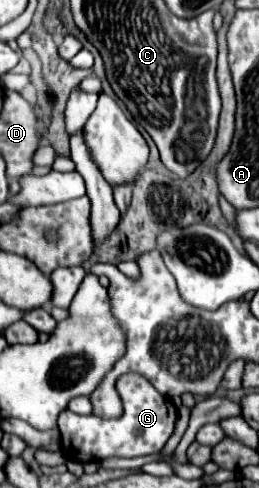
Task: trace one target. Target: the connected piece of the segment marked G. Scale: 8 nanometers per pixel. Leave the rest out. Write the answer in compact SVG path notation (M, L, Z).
M123 374L117 380L117 392L123 402L123 414L119 418L101 418L97 414L79 416L69 410L59 414L59 430L61 430L61 452L69 460L77 462L99 462L109 456L119 458L137 458L163 450L169 436L173 434L177 408L171 400L159 394L147 378L141 374Z

